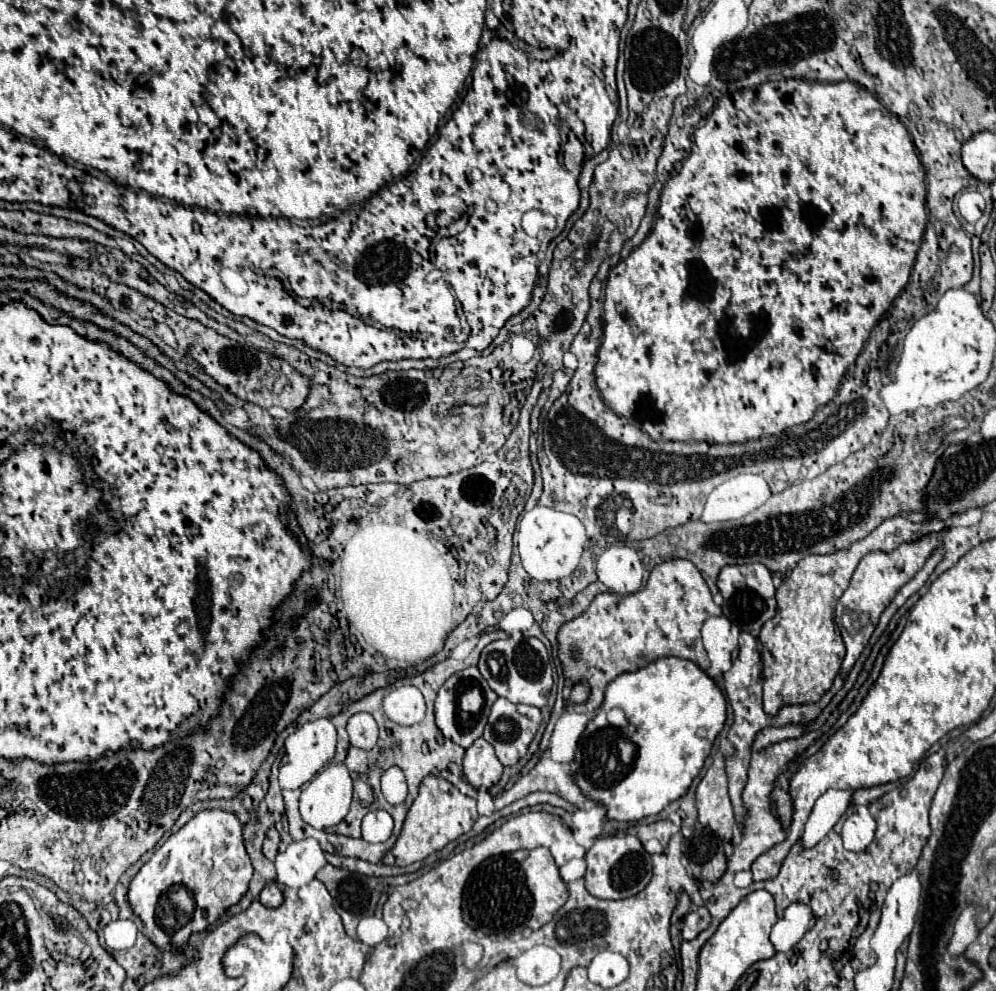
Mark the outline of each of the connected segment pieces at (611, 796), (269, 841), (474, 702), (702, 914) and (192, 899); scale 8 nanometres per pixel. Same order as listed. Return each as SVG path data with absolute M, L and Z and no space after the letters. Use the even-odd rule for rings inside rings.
M663 657L635 673L627 673L627 675L619 675L619 679L613 679L605 691L605 701L601 705L601 709L597 711L597 715L593 717L593 721L587 725L587 729L583 731L581 739L579 739L579 749L577 749L577 769L575 769L575 781L579 783L579 787L583 787L583 793L597 799L599 803L607 805L607 817L611 819L617 819L617 821L639 821L647 815L657 815L667 803L679 799L679 795L683 795L687 791L687 787L691 785L691 781L701 773L701 767L705 763L705 757L711 753L711 747L713 747L713 741L715 737L721 733L723 725L725 725L725 719L727 719L727 701L721 693L721 689L717 687L717 683L693 661L687 661L687 659L679 659L679 657ZM611 709L621 709L625 713L625 719L627 719L627 725L625 727L613 727L609 721L607 721L607 713Z
M271 827L271 829L267 831L267 839L265 839L265 843L263 843L263 855L265 855L269 861L273 861L275 855L277 855L277 847L279 847L279 833L277 833L275 827Z
M467 667L451 675L439 689L437 699L435 699L435 723L447 739L467 749L475 739L483 735L483 727L487 725L487 715L495 699L497 699L497 693L489 687L489 683L483 679L479 669Z
M697 907L695 911L691 911L683 921L683 929L681 929L683 939L695 939L695 935L699 935L699 931L707 929L709 921L711 921L711 917L709 917L707 907Z
M219 809L201 811L185 827L173 833L139 869L139 873L129 883L127 901L131 911L143 921L145 937L159 951L183 951L189 935L205 931L227 913L227 907L233 907L243 899L251 877L253 867L243 845L243 827L237 815Z

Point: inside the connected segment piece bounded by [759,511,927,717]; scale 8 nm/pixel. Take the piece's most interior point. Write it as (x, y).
(801, 648)

